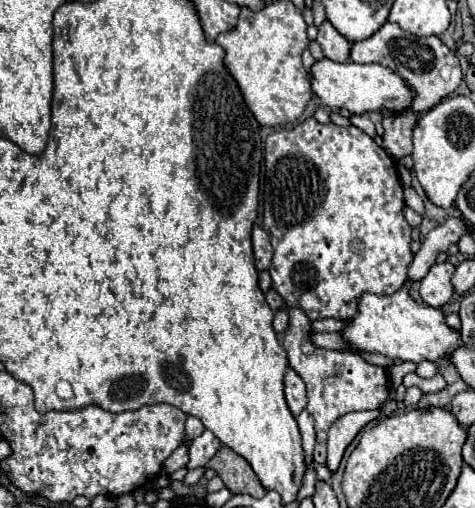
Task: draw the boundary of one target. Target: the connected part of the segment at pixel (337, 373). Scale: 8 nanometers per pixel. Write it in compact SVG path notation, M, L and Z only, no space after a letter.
M295 307L289 309L289 327L283 333L283 347L289 355L289 365L299 377L305 381L307 387L307 411L315 419L315 431L317 431L317 445L315 445L315 463L325 463L325 441L327 431L341 415L351 411L367 411L367 409L379 409L379 405L387 399L389 385L387 385L387 373L383 367L367 363L361 355L345 353L345 351L327 351L317 349L313 355L301 353L301 343L305 341L305 329L311 329L311 319L303 313L303 309Z

